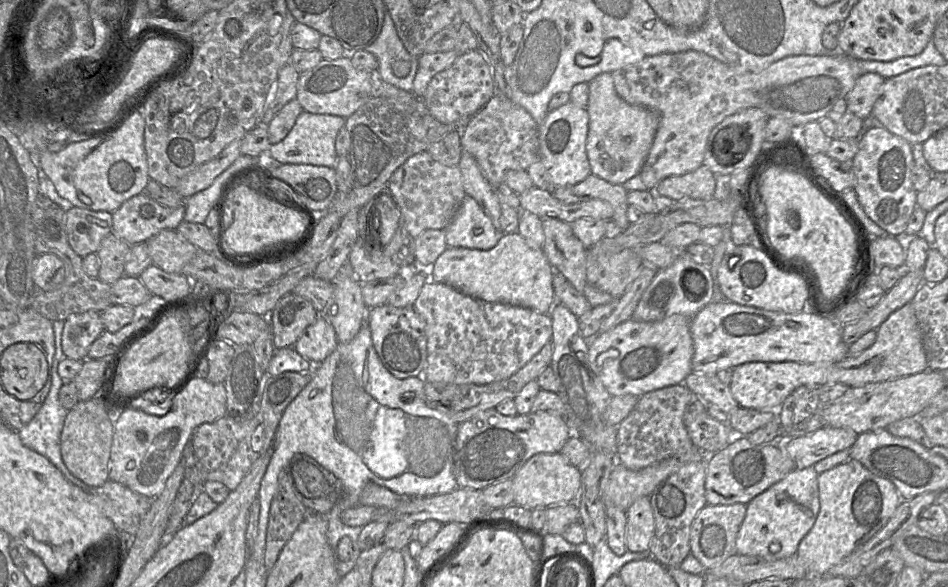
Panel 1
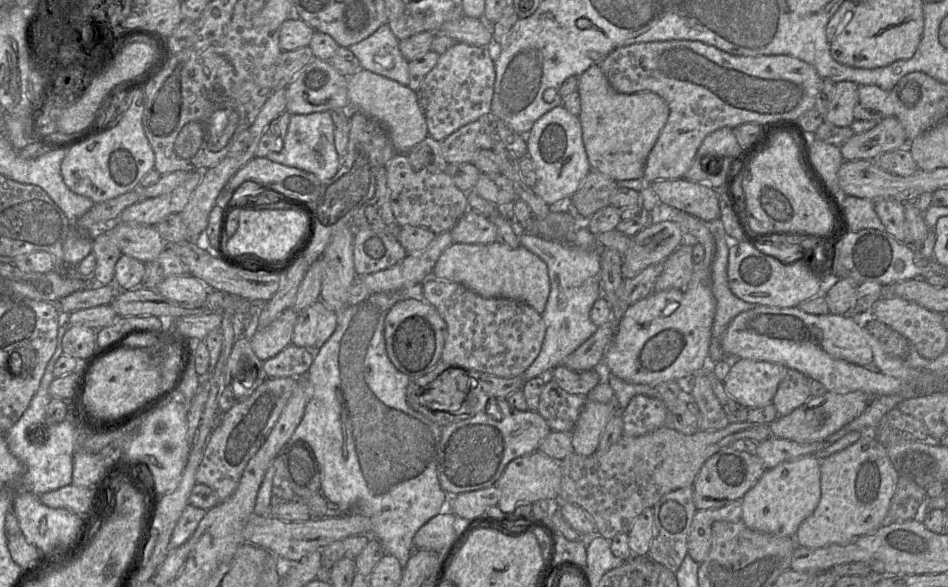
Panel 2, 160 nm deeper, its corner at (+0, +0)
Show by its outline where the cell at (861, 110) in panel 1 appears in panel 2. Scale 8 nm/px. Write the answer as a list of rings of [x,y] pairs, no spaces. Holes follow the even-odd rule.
[[[837,82],[824,120],[835,126],[850,127],[855,120],[854,108],[858,102],[858,89],[859,85],[854,82]]]

